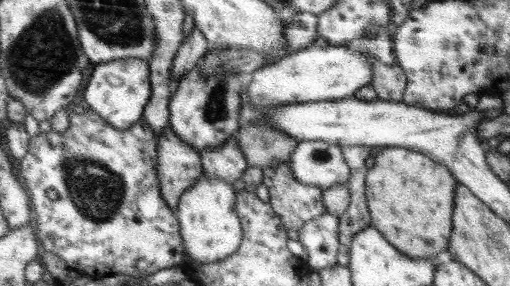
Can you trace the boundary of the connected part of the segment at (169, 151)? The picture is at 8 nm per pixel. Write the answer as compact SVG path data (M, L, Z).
M170 125L164 128L160 138L157 138L157 145L160 159L157 175L162 189L161 196L170 201L169 208L175 212L181 196L192 188L202 175L200 152L182 142L182 139L170 129Z

